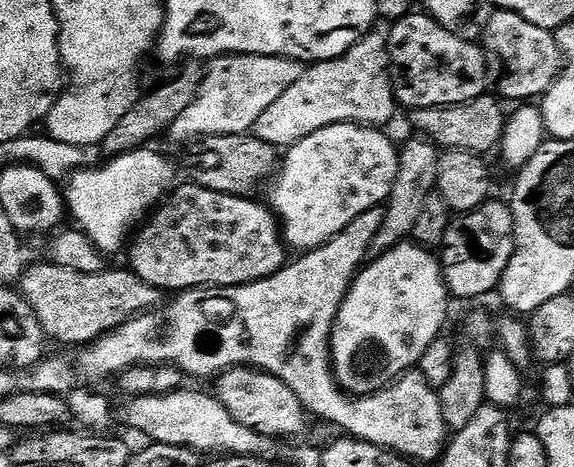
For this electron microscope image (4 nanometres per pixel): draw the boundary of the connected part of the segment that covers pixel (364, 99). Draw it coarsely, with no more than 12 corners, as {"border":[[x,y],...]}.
{"border":[[379,29],[310,64],[253,133],[286,149],[338,123],[386,128],[397,100]]}

